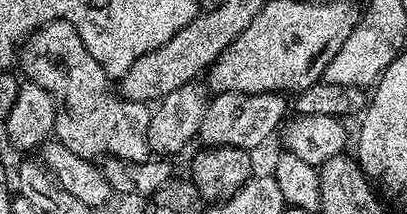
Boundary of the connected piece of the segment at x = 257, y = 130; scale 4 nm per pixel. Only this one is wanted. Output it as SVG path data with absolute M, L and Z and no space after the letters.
M223 93L209 100L201 126L200 142L205 147L238 147L252 152L261 147L286 122L286 96L281 93Z

